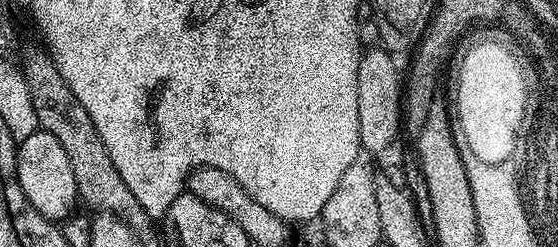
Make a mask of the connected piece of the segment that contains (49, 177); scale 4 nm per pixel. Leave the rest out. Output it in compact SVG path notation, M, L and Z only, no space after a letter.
M38 128L33 134L26 134L20 139L17 148L17 182L23 188L25 201L29 202L43 217L57 224L70 217L78 205L75 172L67 160L67 152L48 132Z

